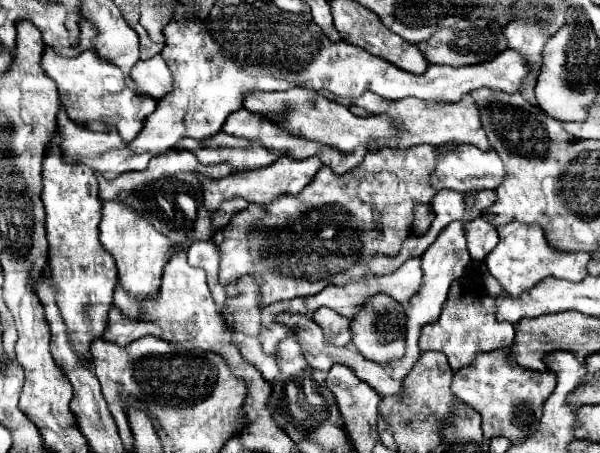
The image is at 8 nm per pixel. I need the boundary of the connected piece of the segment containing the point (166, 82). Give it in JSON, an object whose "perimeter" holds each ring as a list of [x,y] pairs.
{"perimeter":[[[161,55],[135,63],[135,67],[131,69],[131,79],[143,93],[155,99],[163,99],[173,90],[172,74]]]}

